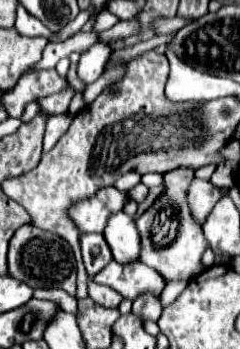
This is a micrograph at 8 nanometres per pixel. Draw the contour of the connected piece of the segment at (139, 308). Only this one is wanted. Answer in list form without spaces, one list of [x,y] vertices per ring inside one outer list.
[[[138,297],[138,301],[134,301],[132,305],[132,313],[144,323],[144,321],[158,321],[162,307],[160,307],[160,299],[158,297]]]

